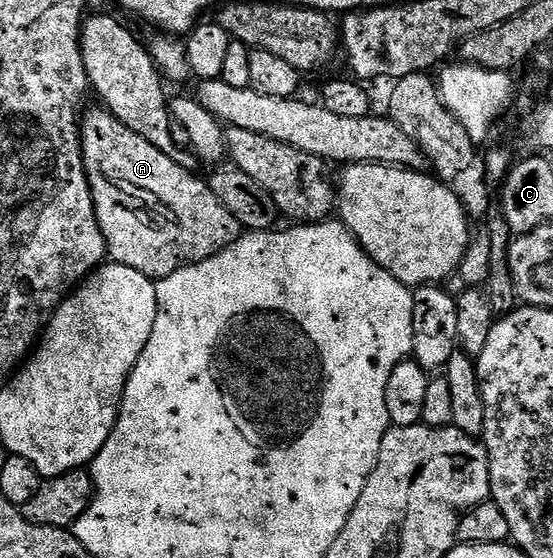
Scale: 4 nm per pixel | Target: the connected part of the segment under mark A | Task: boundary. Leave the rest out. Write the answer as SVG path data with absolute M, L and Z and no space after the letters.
M104 107L96 108L97 109L91 110L90 113L88 110L79 121L81 126L81 157L85 160L85 174L89 179L91 195L95 203L97 222L105 236L105 248L108 256L112 258L116 264L122 265L123 267L131 267L135 271L147 275L156 283L167 279L167 275L175 275L175 271L179 271L185 265L194 265L203 259L211 259L211 255L223 251L231 243L237 241L243 232L241 225L235 219L235 215L231 215L231 211L227 211L227 207L223 207L223 203L219 203L219 199L215 199L208 180L202 179L202 181L200 181L199 178L193 177L197 176L194 170L185 169L179 163L172 161L167 155L163 155L163 151L159 151L159 147L147 143L147 139L135 135L135 131L131 131L123 123L119 123L119 119L115 119L108 109Z

